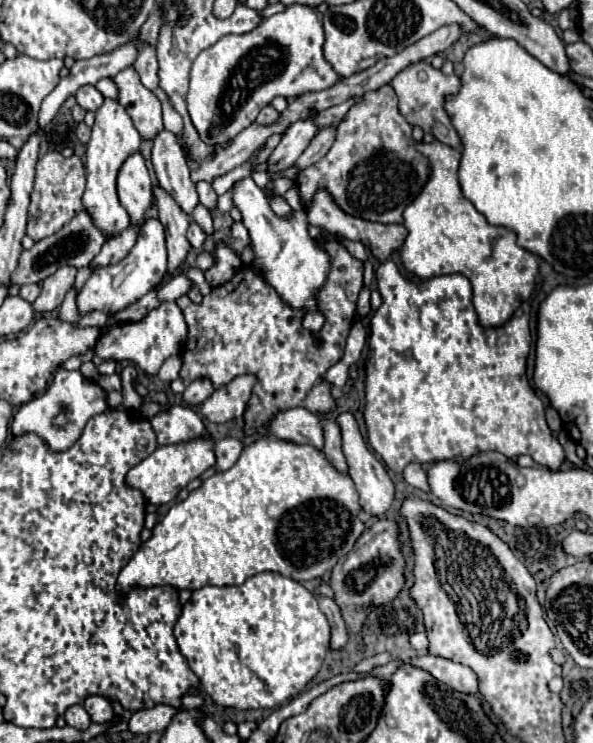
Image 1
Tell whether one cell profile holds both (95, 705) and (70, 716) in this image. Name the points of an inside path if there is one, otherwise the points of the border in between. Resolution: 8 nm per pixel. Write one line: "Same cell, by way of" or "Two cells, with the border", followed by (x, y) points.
Two cells, with the border (83, 705), (85, 707), (85, 710), (87, 711), (87, 714), (89, 714), (89, 716), (91, 717), (92, 723)

